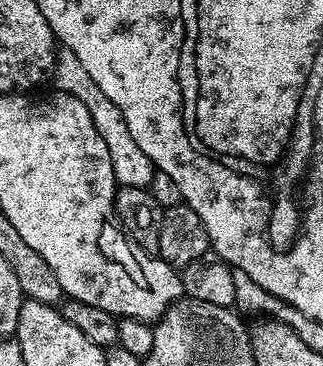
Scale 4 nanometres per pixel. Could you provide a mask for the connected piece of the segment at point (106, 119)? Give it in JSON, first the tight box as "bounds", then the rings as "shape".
{"bounds":[56,51,155,189],"shape":[[[62,51],[56,57],[56,80],[56,87],[60,91],[69,92],[75,98],[79,98],[79,102],[83,102],[87,106],[87,110],[91,110],[91,118],[95,122],[95,130],[99,130],[103,142],[107,142],[107,150],[111,154],[113,173],[118,185],[123,188],[148,189],[155,173],[153,163],[149,161],[147,154],[143,154],[143,150],[139,150],[139,145],[136,144],[135,138],[131,138],[131,130],[127,130],[127,122],[123,122],[115,102],[111,102],[107,98],[107,94],[103,94],[103,90],[99,90],[99,86],[95,86],[95,82],[91,82],[87,70],[83,70],[83,66],[77,61],[75,54]]]}

